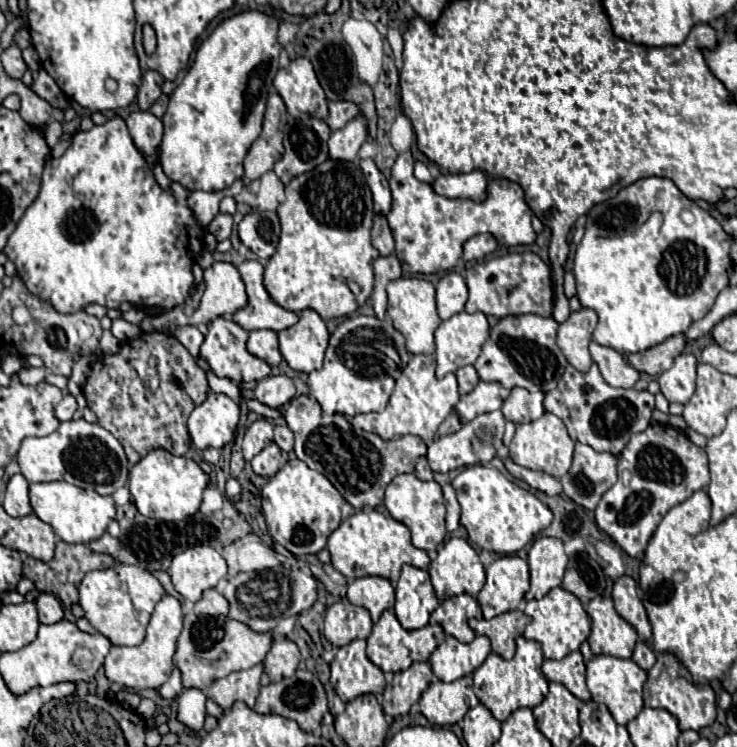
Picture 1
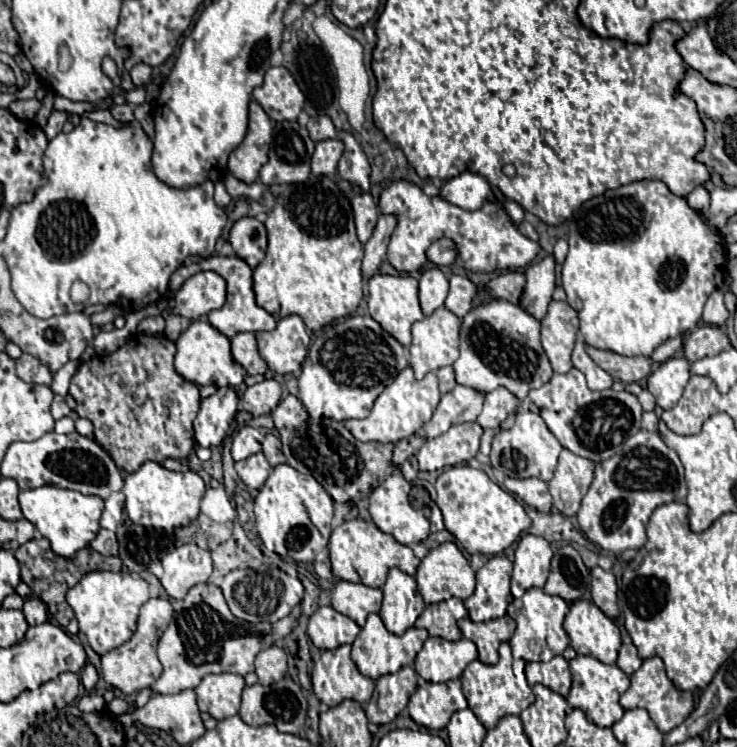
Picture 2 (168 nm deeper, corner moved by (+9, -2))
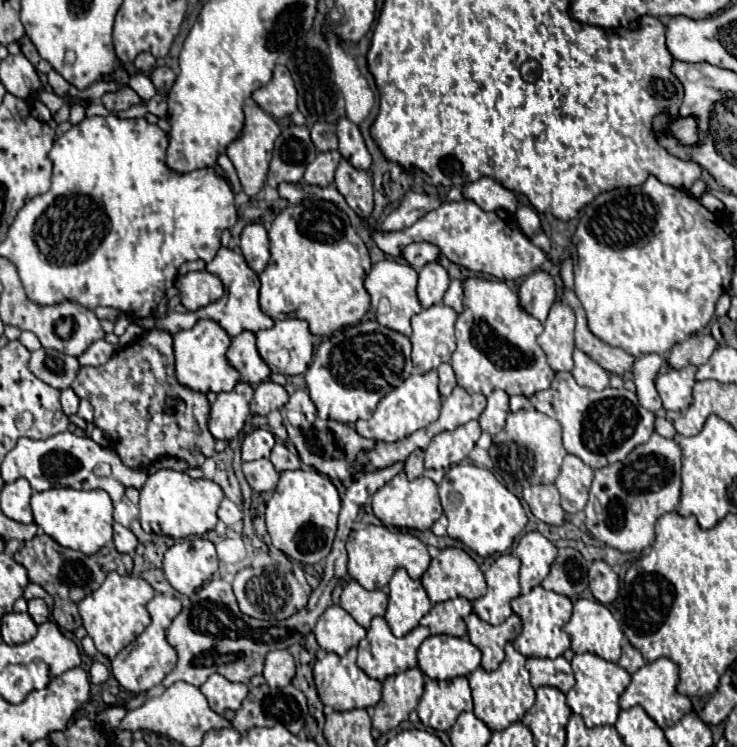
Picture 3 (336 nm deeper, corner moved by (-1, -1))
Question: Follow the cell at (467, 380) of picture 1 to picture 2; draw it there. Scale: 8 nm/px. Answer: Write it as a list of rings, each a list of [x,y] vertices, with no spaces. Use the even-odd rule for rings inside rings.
[[[444,366],[436,372],[438,380],[440,380],[440,392],[446,394],[446,390],[452,390],[456,386],[456,378],[454,378],[454,368],[452,366]]]

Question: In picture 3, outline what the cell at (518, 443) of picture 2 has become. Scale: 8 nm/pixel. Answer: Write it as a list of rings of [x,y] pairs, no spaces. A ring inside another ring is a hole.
[[[522,409],[510,413],[504,429],[492,437],[490,459],[494,463],[494,471],[502,477],[510,475],[520,485],[548,485],[560,473],[562,459],[566,457],[566,449],[560,441],[560,423],[552,421],[552,417],[536,411]]]

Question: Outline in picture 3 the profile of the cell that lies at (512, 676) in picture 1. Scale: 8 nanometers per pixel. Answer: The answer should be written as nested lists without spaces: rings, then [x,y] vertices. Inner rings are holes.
[[[508,643],[504,651],[506,651],[506,657],[496,671],[488,673],[482,667],[478,667],[474,673],[468,675],[472,699],[474,699],[474,713],[480,721],[488,725],[490,731],[502,731],[508,725],[520,721],[524,713],[534,705],[534,699],[536,699],[536,691],[530,685],[530,675],[524,667],[526,659],[512,647],[512,643]]]

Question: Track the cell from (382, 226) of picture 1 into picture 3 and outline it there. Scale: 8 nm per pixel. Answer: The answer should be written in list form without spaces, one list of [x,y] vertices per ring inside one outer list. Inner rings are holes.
[[[340,161],[336,173],[334,173],[334,183],[338,191],[344,195],[346,203],[364,219],[370,217],[374,209],[374,189],[372,189],[372,179],[366,171],[352,167],[348,161]]]

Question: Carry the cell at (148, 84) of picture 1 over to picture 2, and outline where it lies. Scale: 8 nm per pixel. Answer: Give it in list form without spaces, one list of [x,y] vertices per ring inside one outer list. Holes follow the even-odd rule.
[[[136,64],[132,70],[130,70],[130,76],[132,76],[132,82],[134,86],[144,86],[150,82],[150,74],[152,74],[152,68],[146,66],[146,64]]]

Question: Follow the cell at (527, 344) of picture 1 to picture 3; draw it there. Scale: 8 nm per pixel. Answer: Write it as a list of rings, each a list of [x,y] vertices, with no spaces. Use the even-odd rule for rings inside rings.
[[[466,277],[462,285],[464,311],[456,321],[458,347],[450,359],[458,387],[468,395],[490,395],[494,389],[502,389],[508,395],[526,397],[548,389],[554,371],[546,361],[546,353],[536,343],[536,337],[542,333],[542,323],[520,307],[516,291],[512,291],[504,281],[482,277]]]

